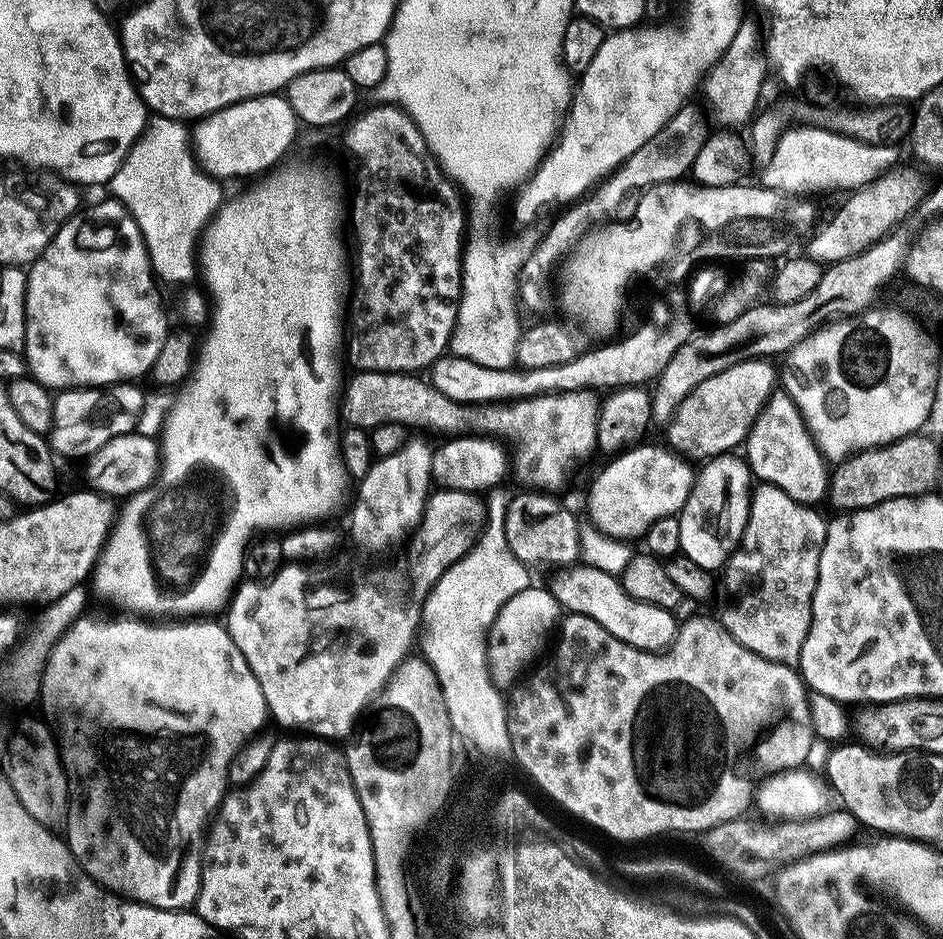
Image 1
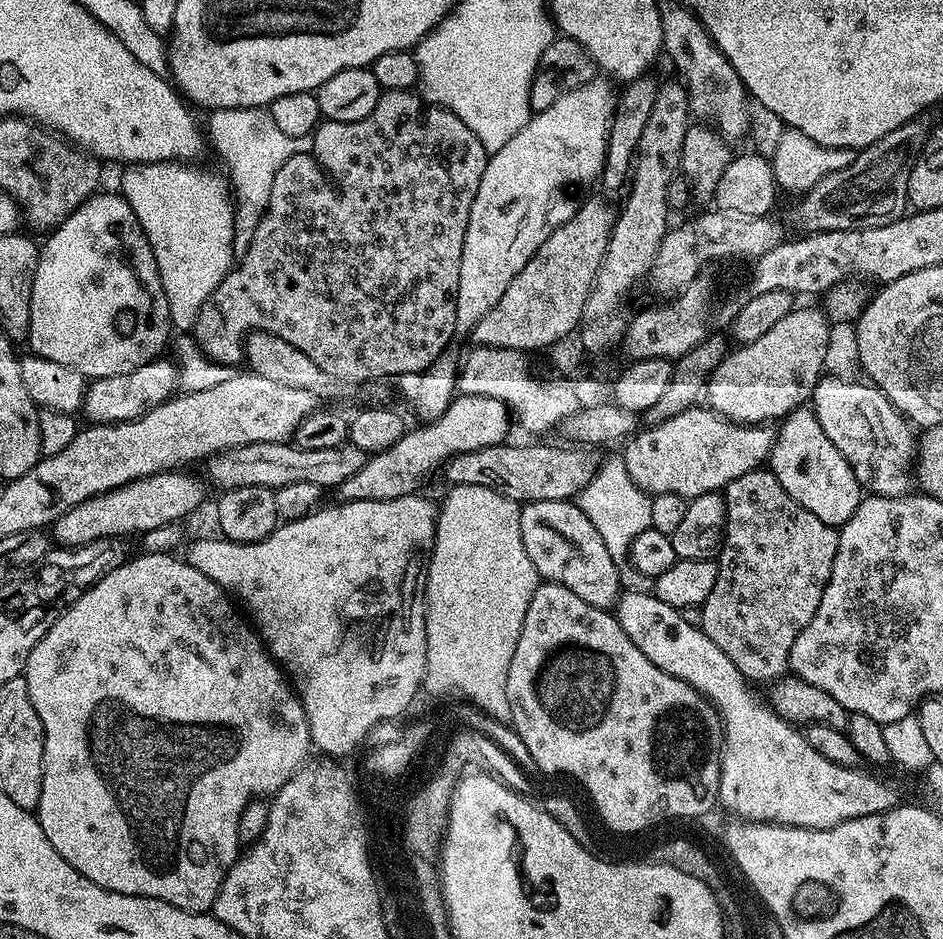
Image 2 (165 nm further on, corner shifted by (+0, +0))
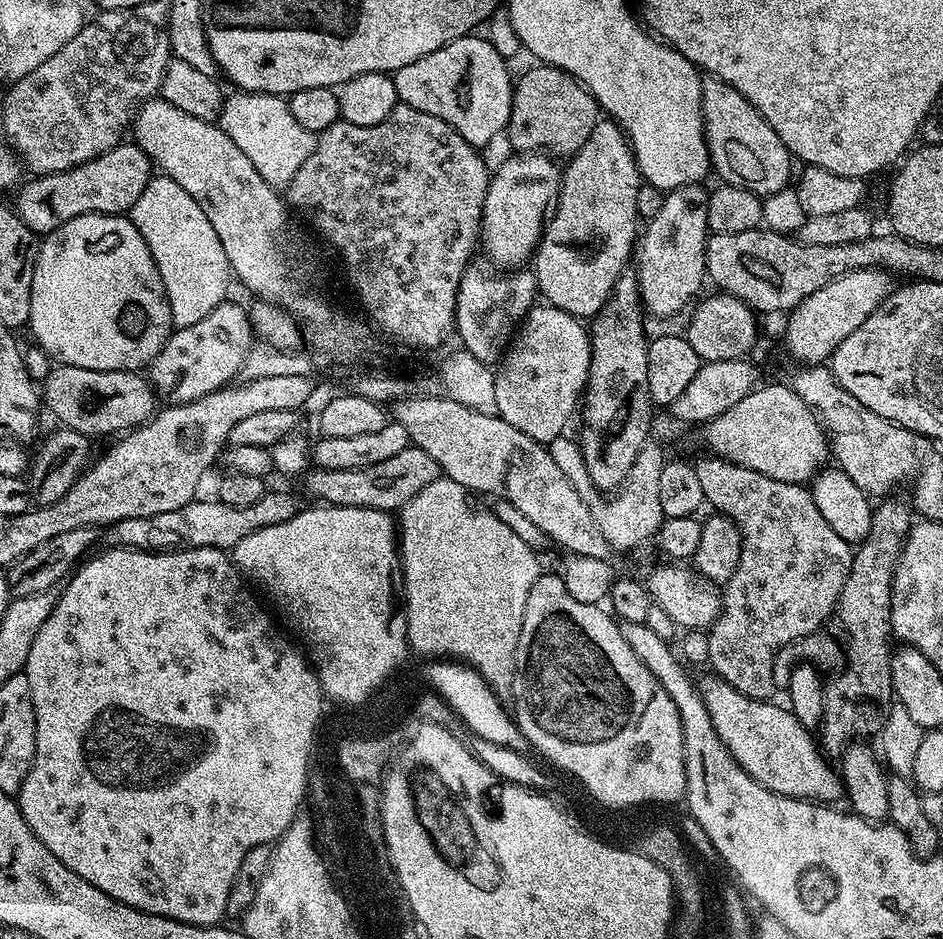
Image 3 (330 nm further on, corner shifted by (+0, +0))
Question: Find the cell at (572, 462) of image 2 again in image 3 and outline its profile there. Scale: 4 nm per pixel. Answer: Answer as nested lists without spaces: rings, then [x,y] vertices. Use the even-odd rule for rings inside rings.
[[[409,446],[406,450],[394,454],[383,462],[377,462],[374,466],[366,466],[358,470],[326,470],[325,468],[313,467],[304,472],[302,482],[303,491],[309,497],[317,496],[317,501],[327,502],[338,508],[373,508],[383,512],[395,513],[404,507],[418,490],[430,486],[441,475],[438,462],[426,454],[426,450]]]

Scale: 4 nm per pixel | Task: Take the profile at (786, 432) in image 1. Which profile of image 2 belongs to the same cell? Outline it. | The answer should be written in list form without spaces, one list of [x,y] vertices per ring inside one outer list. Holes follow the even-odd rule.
[[[811,407],[795,408],[779,421],[770,457],[770,471],[778,482],[782,482],[782,490],[786,490],[794,502],[810,510],[814,518],[822,518],[822,522],[839,526],[851,518],[854,510],[858,510],[862,489],[854,478],[854,470],[850,470],[850,462],[842,458],[842,450],[830,442]]]

